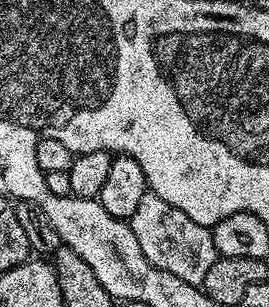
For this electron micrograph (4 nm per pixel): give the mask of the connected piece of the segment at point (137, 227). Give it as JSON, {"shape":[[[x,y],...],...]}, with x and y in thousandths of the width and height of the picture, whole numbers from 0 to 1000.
{"shape":[[[550,622],[532,635],[532,661],[517,661],[517,687],[480,710],[476,730],[554,860],[628,883],[710,928],[758,925],[773,876],[810,840],[792,762],[766,736],[725,726],[725,713],[695,713],[665,674],[636,674],[636,661]]]}

